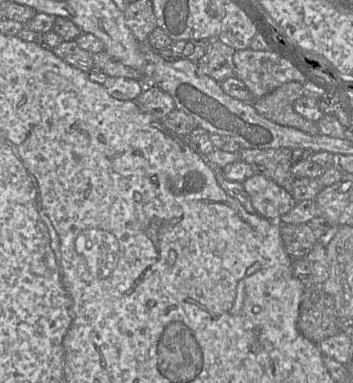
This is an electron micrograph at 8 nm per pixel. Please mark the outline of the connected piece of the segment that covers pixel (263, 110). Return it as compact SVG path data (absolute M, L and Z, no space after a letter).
M287 82L269 94L253 101L256 111L277 124L293 127L310 135L319 134L316 123L309 121L294 110L294 102L303 96L303 84Z

